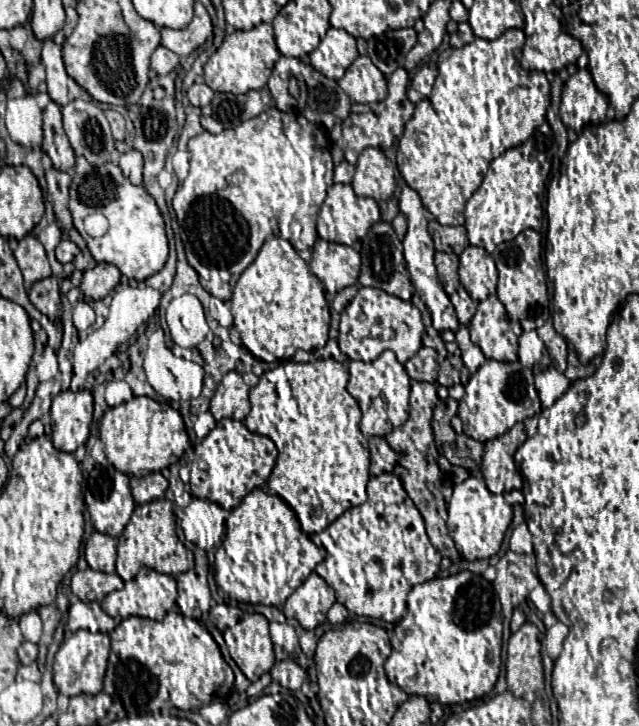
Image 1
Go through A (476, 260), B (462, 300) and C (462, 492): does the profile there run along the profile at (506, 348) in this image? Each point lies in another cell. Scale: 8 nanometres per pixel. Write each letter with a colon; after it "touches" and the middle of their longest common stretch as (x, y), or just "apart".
A: touches (486, 297)
B: touches (473, 314)
C: apart

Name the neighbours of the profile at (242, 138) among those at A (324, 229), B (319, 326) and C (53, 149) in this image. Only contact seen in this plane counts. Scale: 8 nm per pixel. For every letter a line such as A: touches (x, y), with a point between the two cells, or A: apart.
A: touches (319, 210)
B: touches (250, 263)
C: apart

